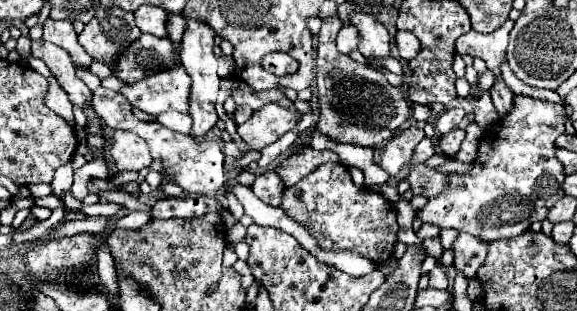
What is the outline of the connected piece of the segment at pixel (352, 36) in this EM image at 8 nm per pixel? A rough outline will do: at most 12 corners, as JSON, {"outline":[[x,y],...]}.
{"outline":[[353,24],[339,30],[337,48],[343,54],[359,46],[359,30]]}

